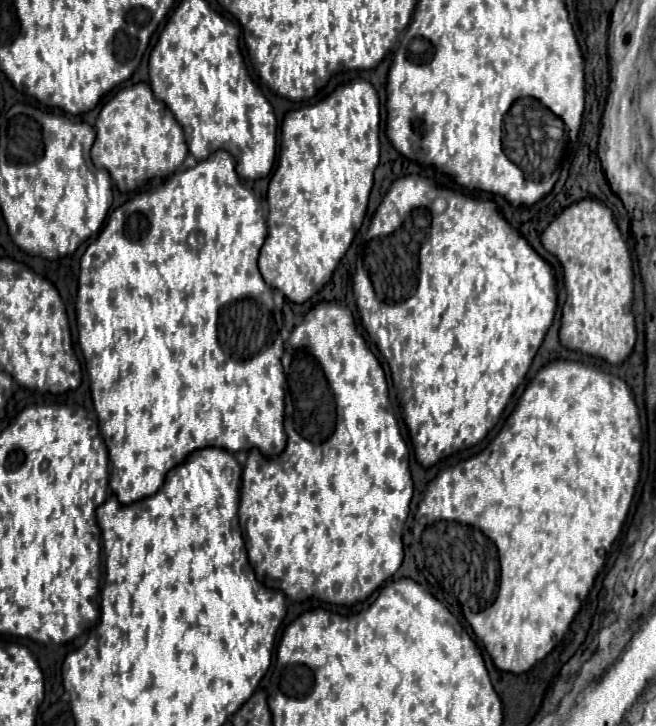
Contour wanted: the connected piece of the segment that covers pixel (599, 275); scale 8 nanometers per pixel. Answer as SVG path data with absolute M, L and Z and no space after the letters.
M584 198L556 216L542 234L542 244L564 268L566 302L562 306L560 344L590 356L622 364L634 348L633 268L628 246L608 206Z

